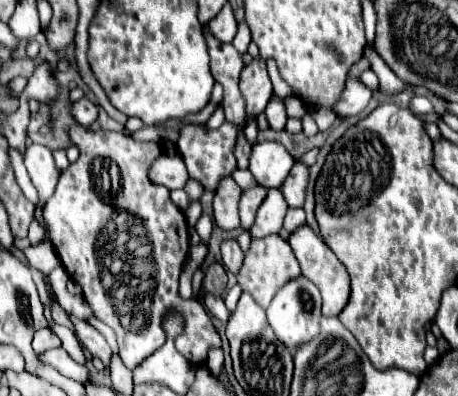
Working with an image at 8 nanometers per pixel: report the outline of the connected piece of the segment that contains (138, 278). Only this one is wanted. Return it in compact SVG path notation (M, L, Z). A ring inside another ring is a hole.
M83 127L69 129L73 145L79 147L81 155L71 163L59 177L55 193L43 207L45 225L33 221L29 227L29 241L39 243L47 237L61 263L73 281L83 287L83 295L91 305L95 317L107 323L117 333L117 343L121 359L129 369L135 369L147 355L157 351L165 343L165 333L159 325L163 313L171 307L177 307L185 315L185 331L175 339L177 351L191 363L203 365L207 361L209 349L221 347L221 339L211 325L205 307L195 299L183 299L179 295L179 273L189 253L189 229L185 215L169 197L169 189L157 185L149 179L149 167L161 155L161 145L153 141L135 141L123 133L93 133ZM111 167L119 167L119 183L113 183ZM111 261L117 261L117 269L111 267Z

